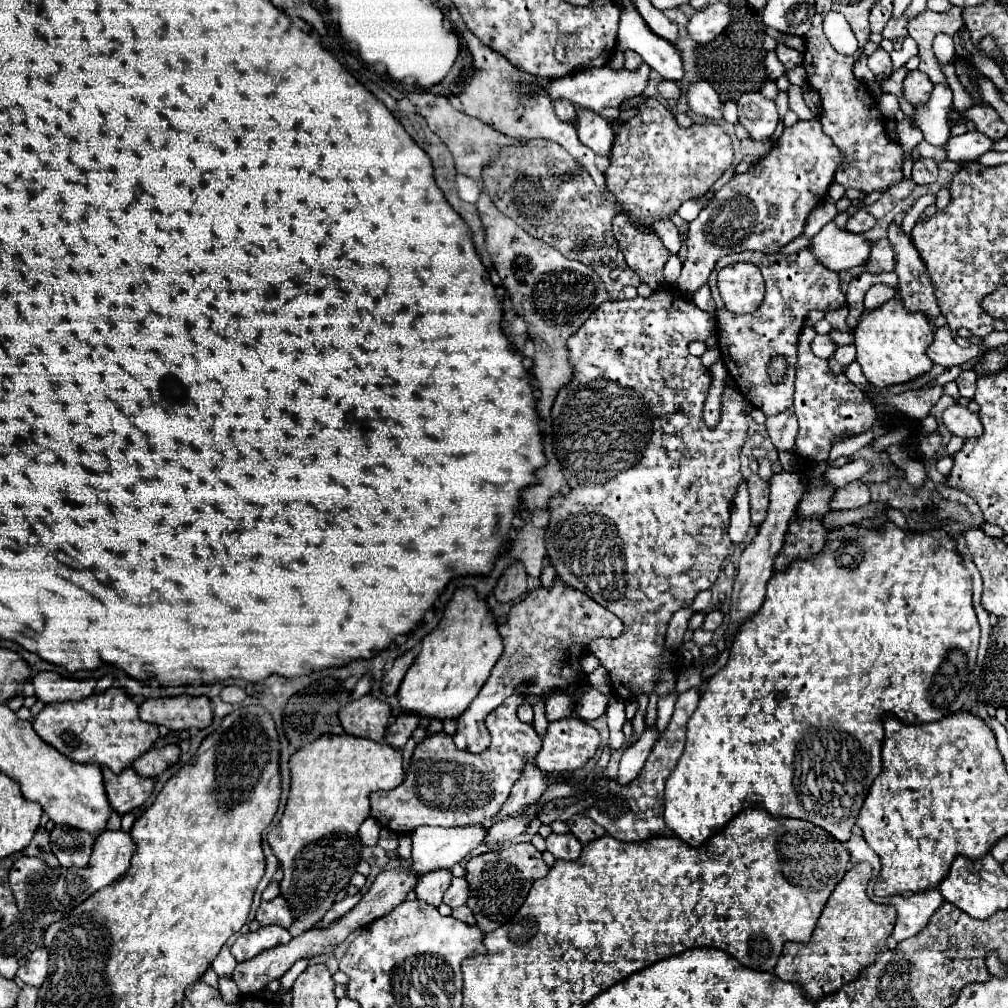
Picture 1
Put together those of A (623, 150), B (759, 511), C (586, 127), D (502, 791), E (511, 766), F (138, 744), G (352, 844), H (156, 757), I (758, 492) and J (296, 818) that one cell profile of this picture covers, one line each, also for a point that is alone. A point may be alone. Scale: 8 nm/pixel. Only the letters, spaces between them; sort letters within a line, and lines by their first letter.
A
B I
C
D E
F
G J
H

